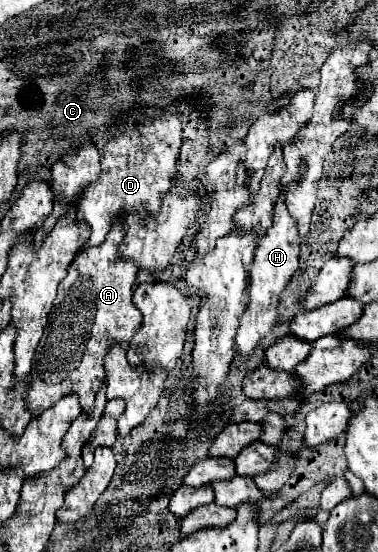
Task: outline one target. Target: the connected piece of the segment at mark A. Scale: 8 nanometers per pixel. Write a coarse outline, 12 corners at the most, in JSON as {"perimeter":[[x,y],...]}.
{"perimeter":[[124,219],[58,285],[28,387],[32,415],[90,413],[110,345],[142,327]]}

